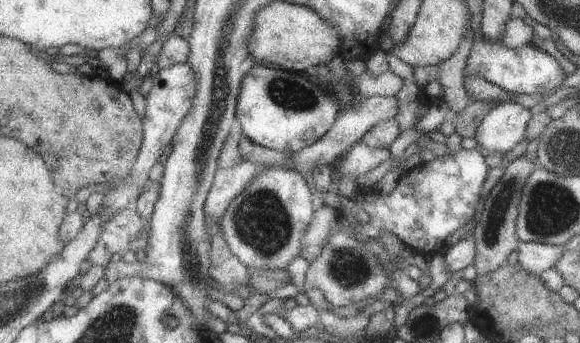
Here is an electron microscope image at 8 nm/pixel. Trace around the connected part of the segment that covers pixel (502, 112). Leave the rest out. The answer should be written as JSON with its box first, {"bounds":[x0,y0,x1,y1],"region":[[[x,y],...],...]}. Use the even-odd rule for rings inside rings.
{"bounds":[472,100,530,151],"region":[[[508,100],[494,106],[478,122],[472,138],[483,151],[508,151],[524,138],[530,110]]]}

